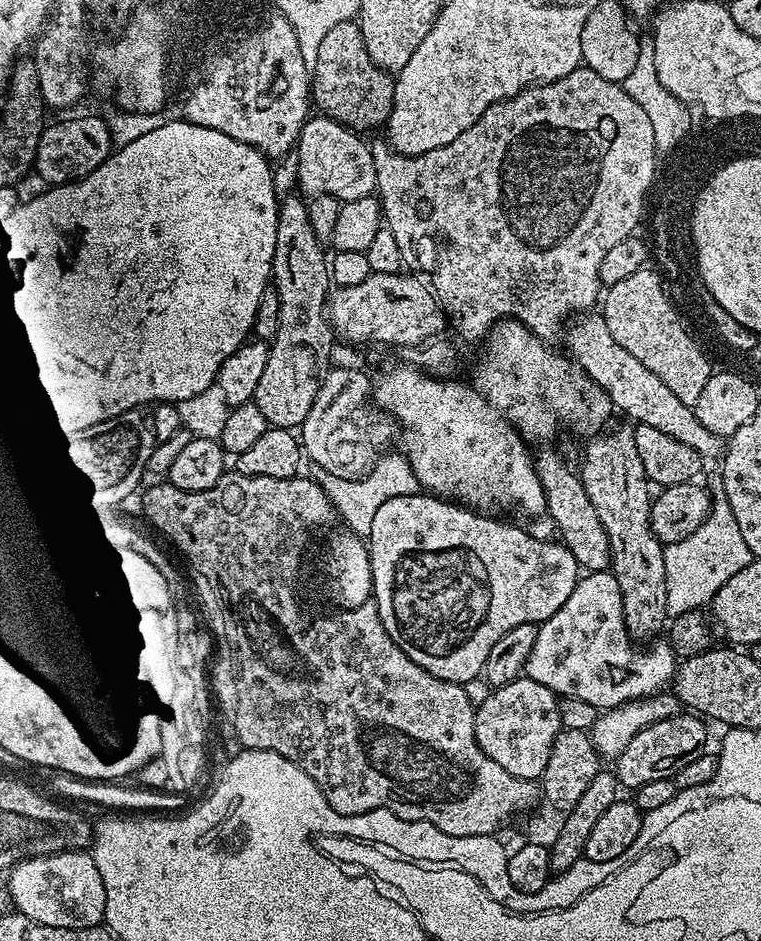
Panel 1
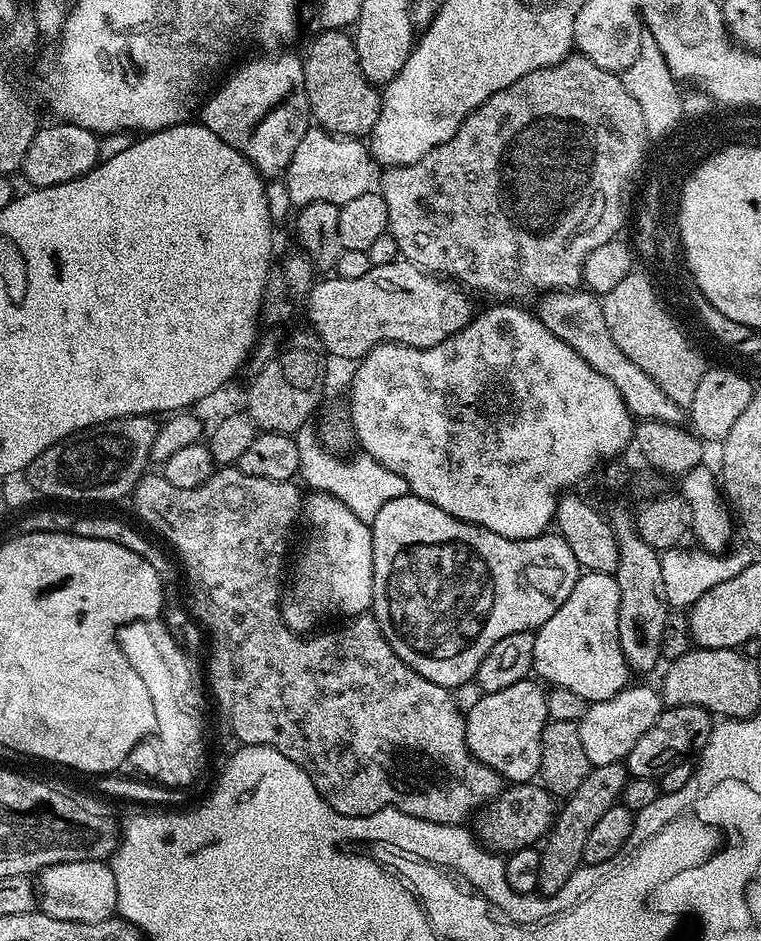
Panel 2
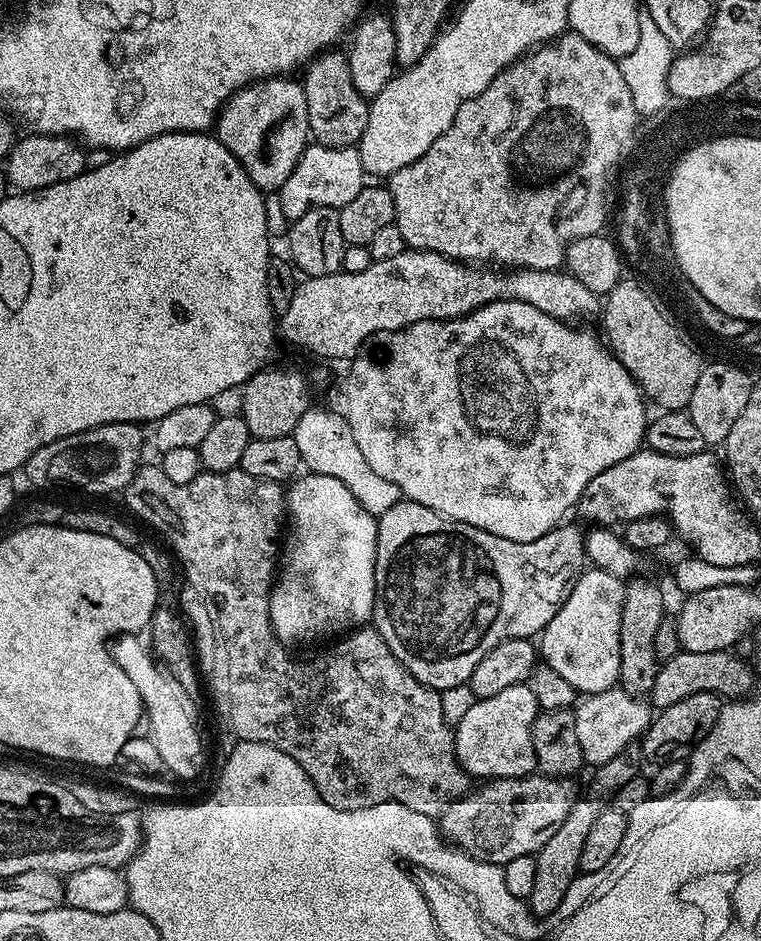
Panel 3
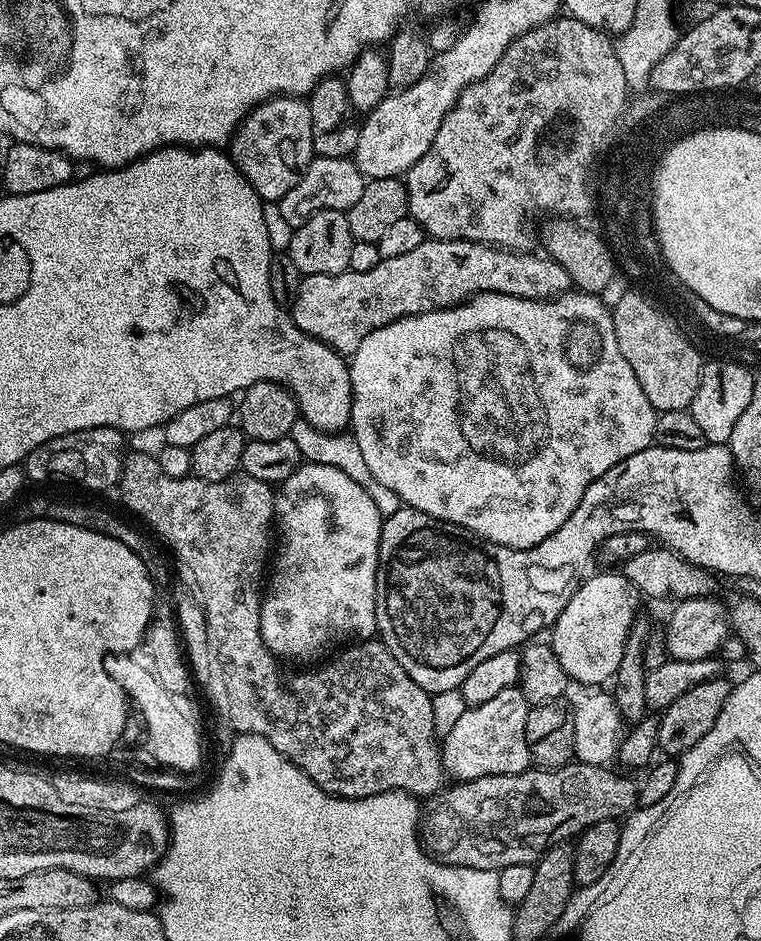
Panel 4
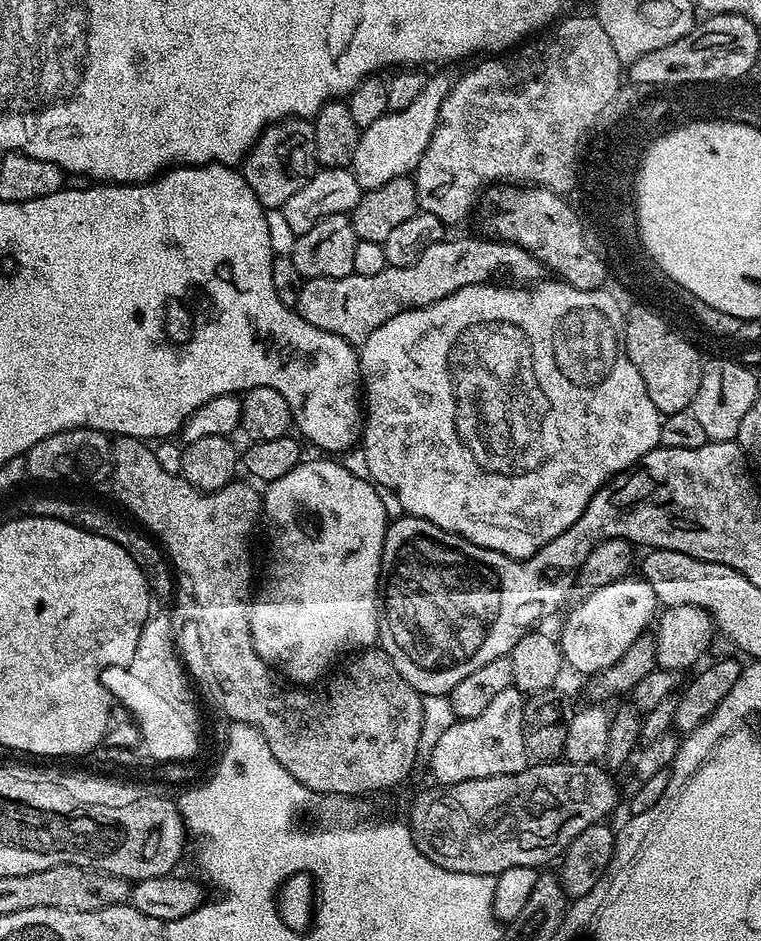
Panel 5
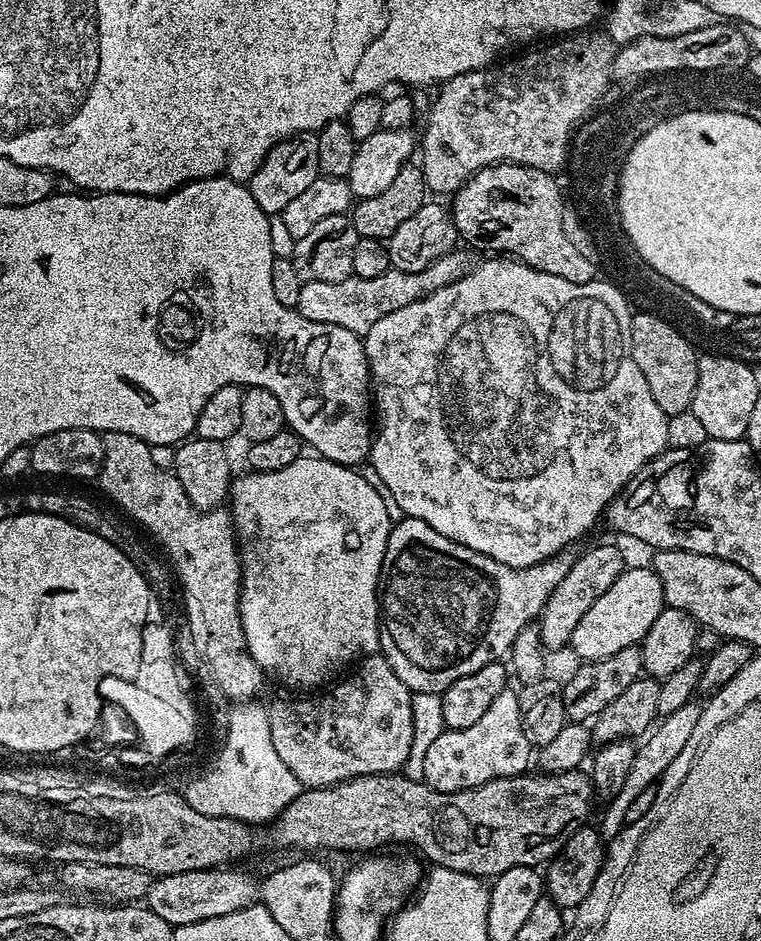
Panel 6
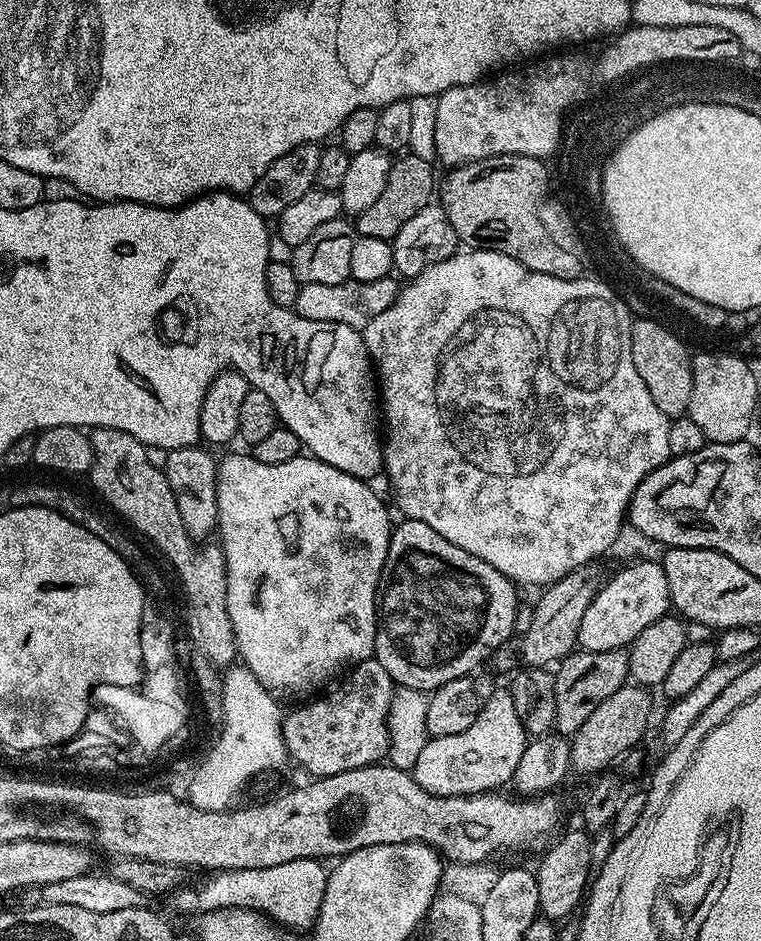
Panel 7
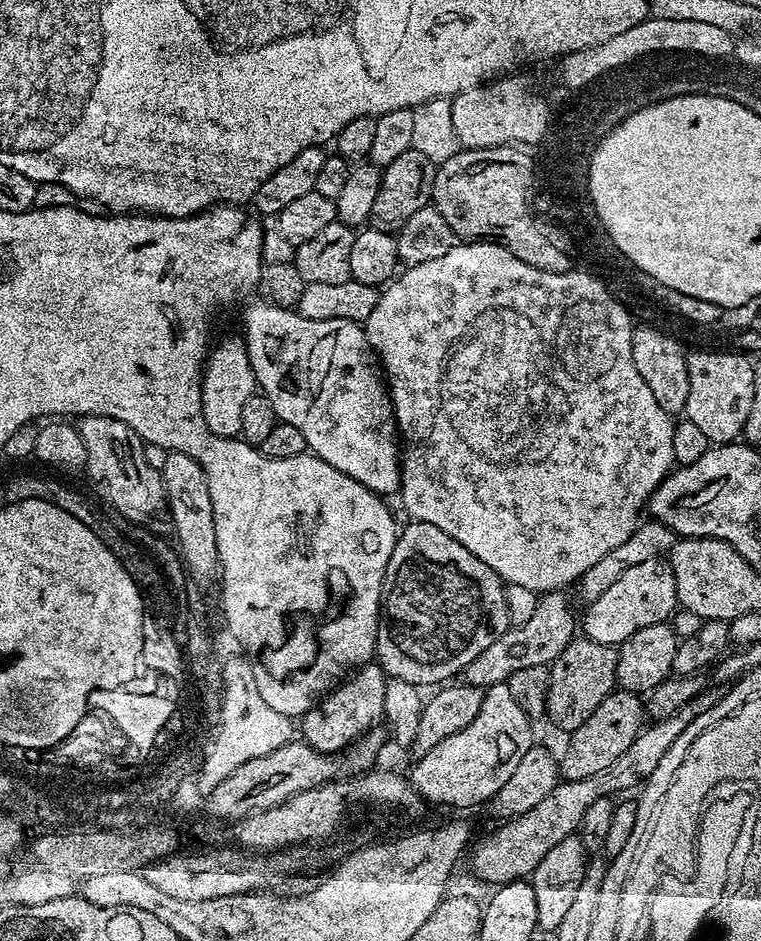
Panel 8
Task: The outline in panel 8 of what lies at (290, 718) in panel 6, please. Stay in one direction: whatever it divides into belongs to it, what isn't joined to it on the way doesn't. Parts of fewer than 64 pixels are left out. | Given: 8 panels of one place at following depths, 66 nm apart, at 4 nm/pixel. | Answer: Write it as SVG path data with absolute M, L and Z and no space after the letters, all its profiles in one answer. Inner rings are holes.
M369 662L357 667L299 721L298 732L304 735L301 736L303 743L319 752L343 753L349 744L359 740L379 721L376 719L380 715L385 715L385 679L386 673L379 663Z

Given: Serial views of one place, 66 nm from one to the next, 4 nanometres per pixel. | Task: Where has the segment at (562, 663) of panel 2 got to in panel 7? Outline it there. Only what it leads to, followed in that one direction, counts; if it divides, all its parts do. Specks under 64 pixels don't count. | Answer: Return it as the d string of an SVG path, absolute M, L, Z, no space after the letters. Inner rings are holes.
M640 560L629 568L624 568L612 581L605 583L600 592L590 602L578 630L577 645L586 652L605 652L615 648L627 649L632 641L658 618L669 615L670 586L666 586L663 563Z

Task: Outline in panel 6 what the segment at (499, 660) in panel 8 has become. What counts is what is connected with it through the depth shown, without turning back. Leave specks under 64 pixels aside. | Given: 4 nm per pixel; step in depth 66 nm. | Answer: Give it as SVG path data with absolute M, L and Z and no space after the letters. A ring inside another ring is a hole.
M596 544L573 559L566 578L558 582L538 617L540 641L549 653L556 652L559 648L567 649L571 645L574 630L578 622L582 622L586 610L590 610L590 606L594 606L594 602L598 602L598 598L602 598L602 594L610 590L610 586L614 586L616 579L624 573L625 567L623 554L612 544Z

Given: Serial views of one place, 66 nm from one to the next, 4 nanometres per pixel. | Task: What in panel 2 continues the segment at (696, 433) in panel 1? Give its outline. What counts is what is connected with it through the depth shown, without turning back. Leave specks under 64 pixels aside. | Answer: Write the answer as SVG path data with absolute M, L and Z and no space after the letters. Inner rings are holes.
M557 290L546 292L539 297L538 315L540 321L562 342L573 348L598 374L610 378L614 386L618 386L618 394L622 394L622 402L632 412L637 421L657 420L658 422L670 422L679 424L682 420L682 409L679 408L666 394L658 387L658 382L650 378L643 370L634 366L622 350L618 350L618 342L610 338L610 329L606 326L606 314L601 297L595 292L587 290Z

